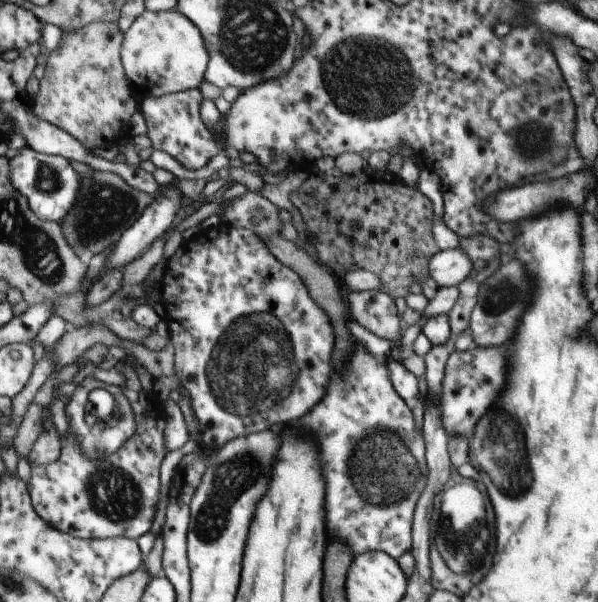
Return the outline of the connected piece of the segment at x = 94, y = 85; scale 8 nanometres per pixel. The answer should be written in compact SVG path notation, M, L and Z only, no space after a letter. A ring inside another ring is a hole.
M103 21L89 23L75 32L63 32L57 47L48 52L41 90L34 101L36 115L67 131L90 151L119 147L124 140L122 135L129 135L130 117L137 111L139 99L130 91L121 62L123 35L117 22Z

